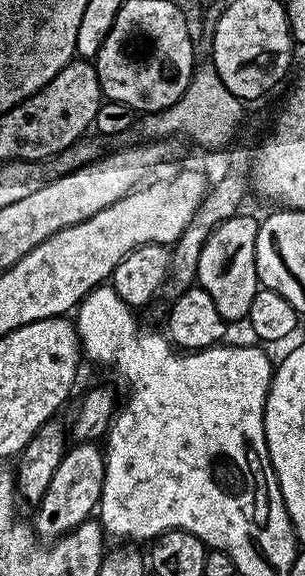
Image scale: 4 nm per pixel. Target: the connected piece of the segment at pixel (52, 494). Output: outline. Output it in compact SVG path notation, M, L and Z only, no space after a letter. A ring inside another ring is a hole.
M92 442L71 445L53 473L41 502L37 503L38 515L32 518L35 531L43 539L50 540L55 536L69 534L81 522L87 521L97 511L98 503L102 500L105 471L106 456L101 445Z

